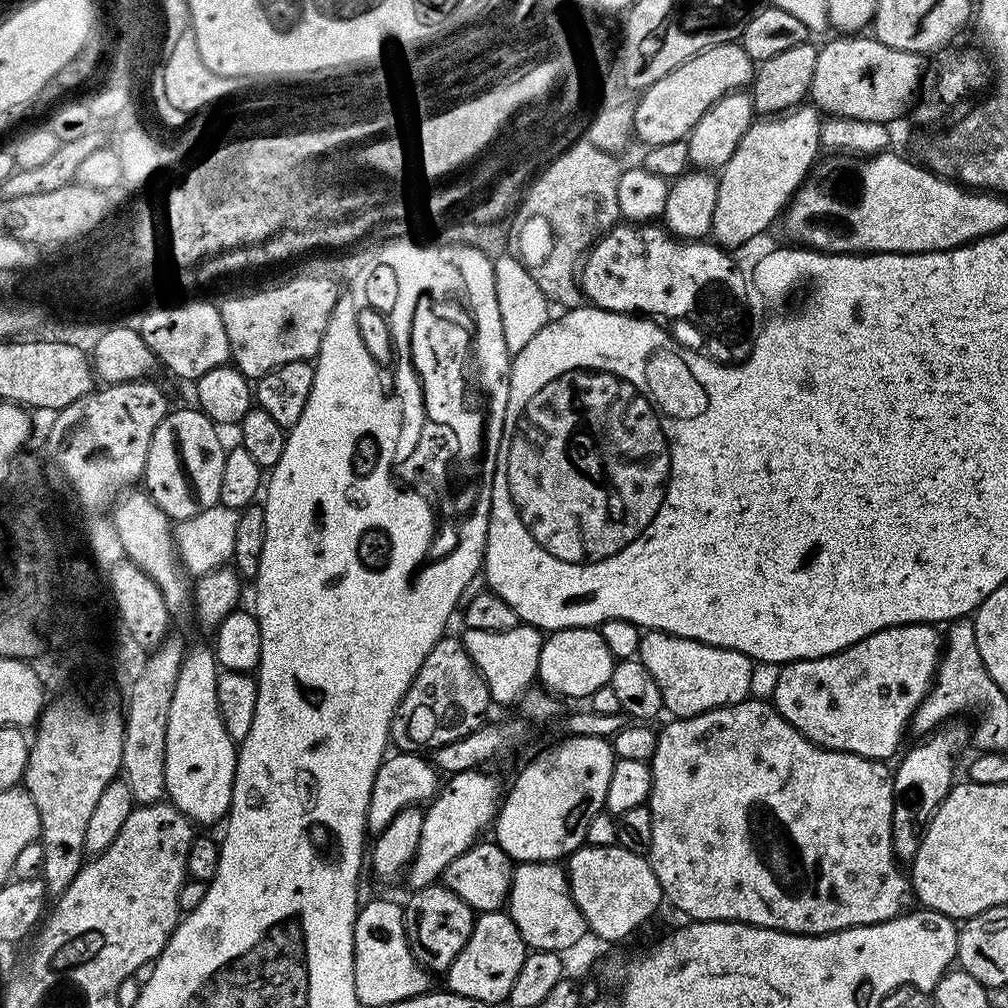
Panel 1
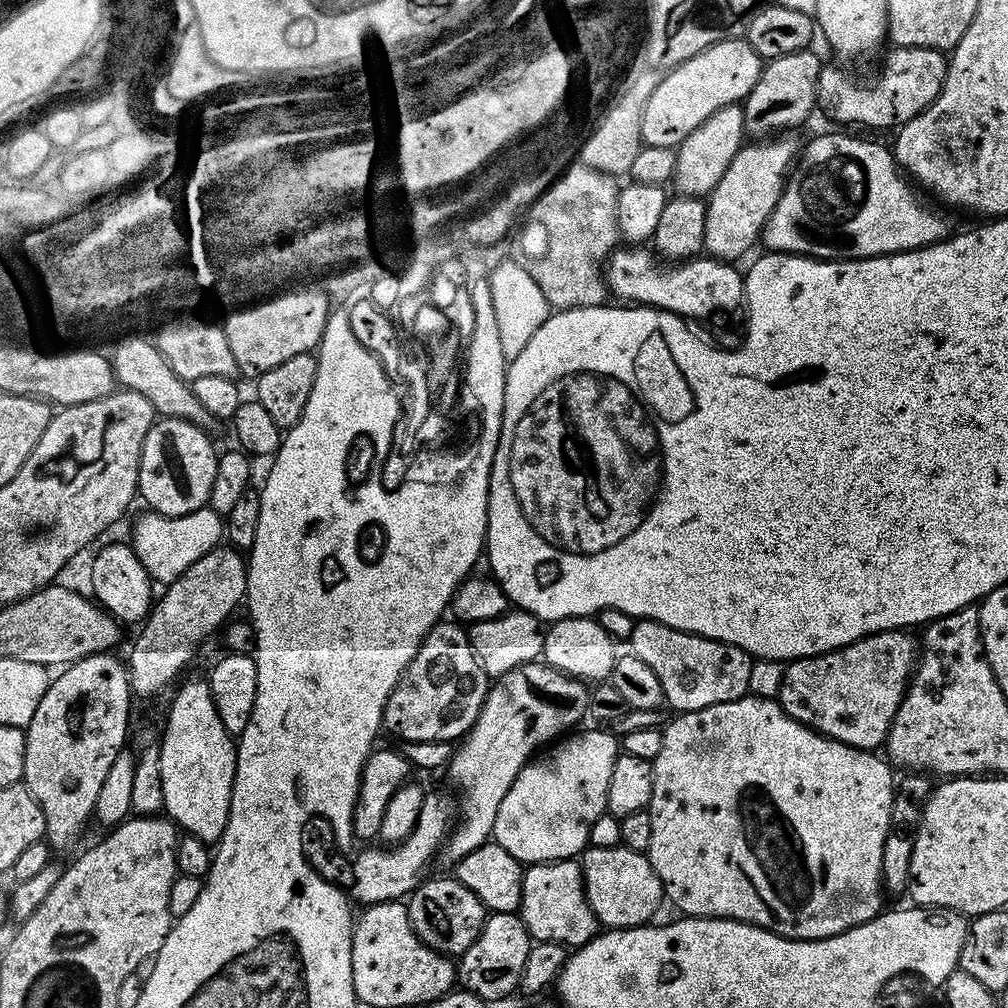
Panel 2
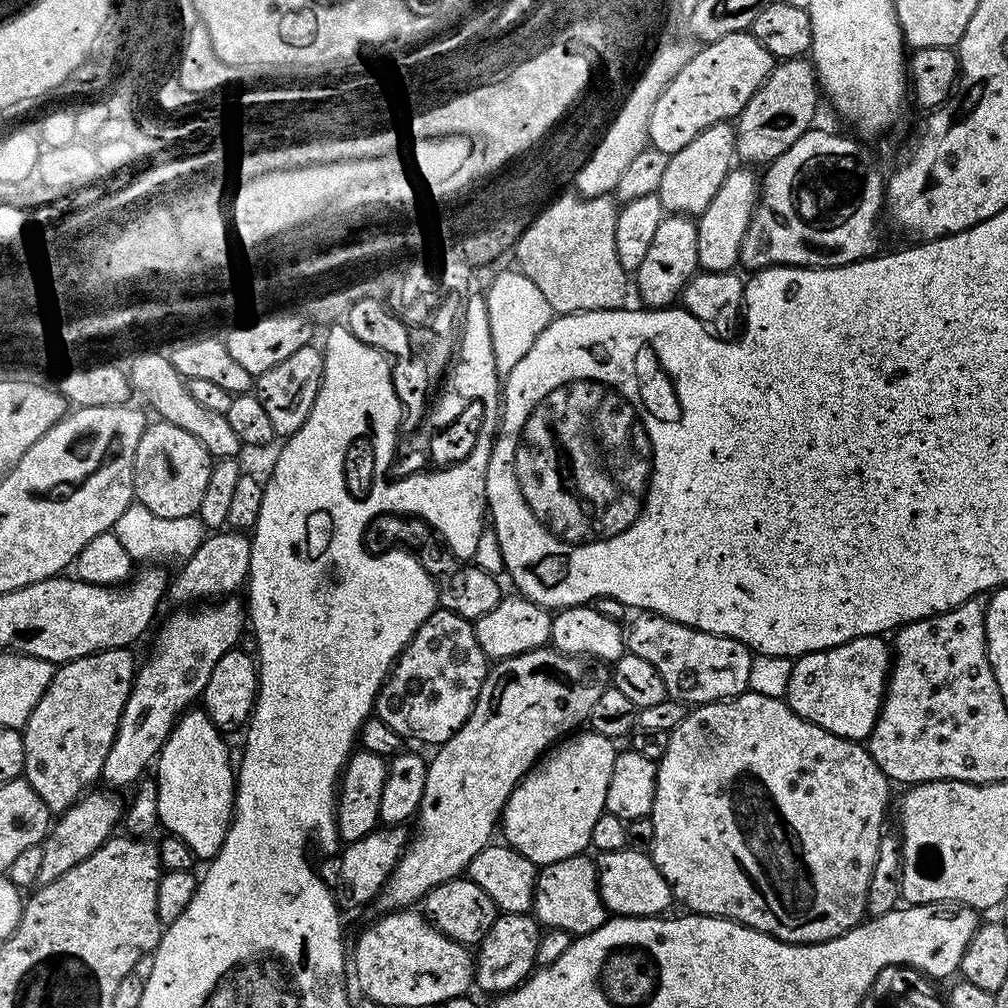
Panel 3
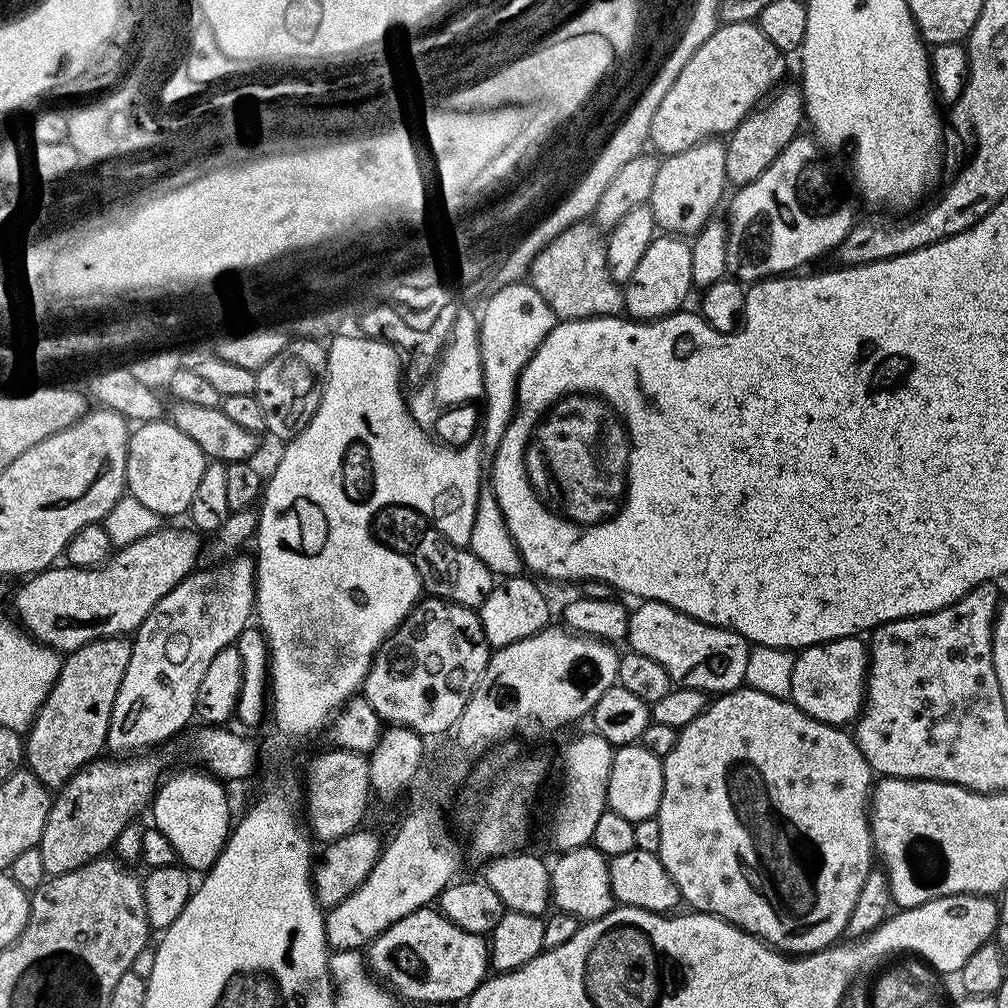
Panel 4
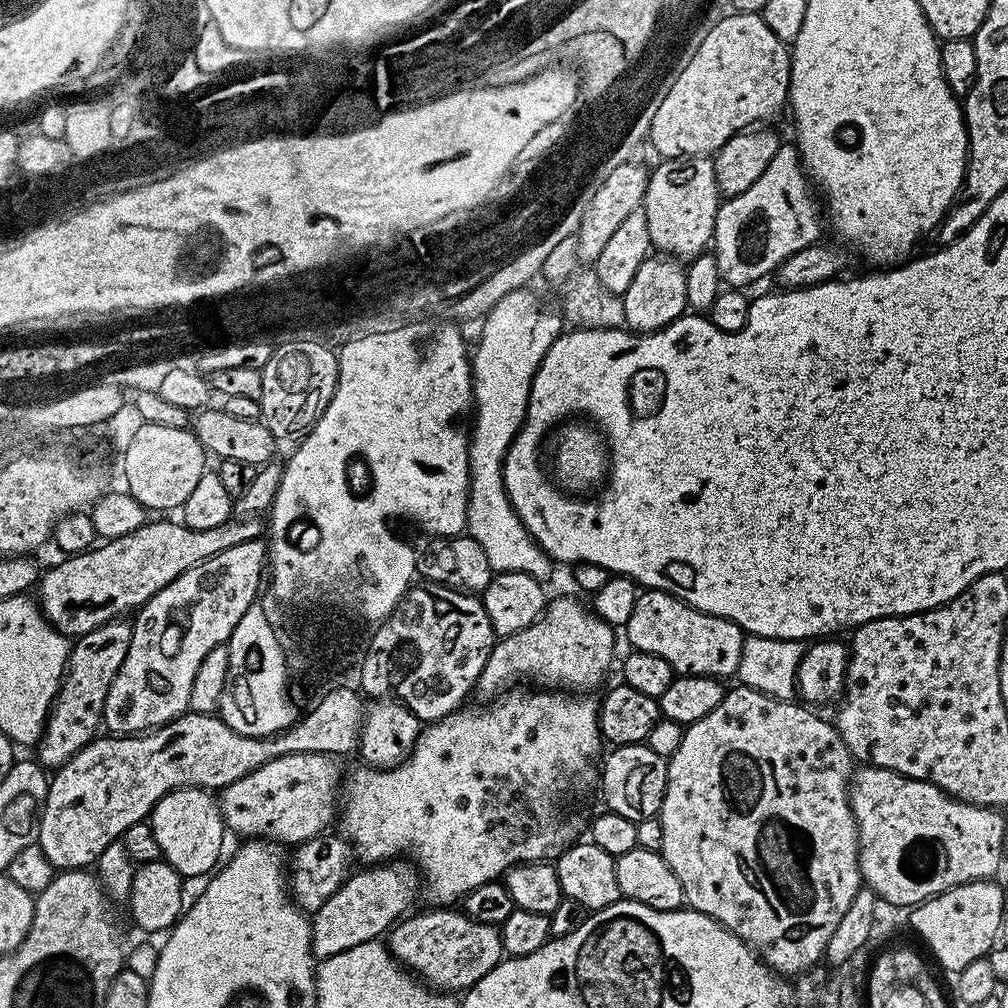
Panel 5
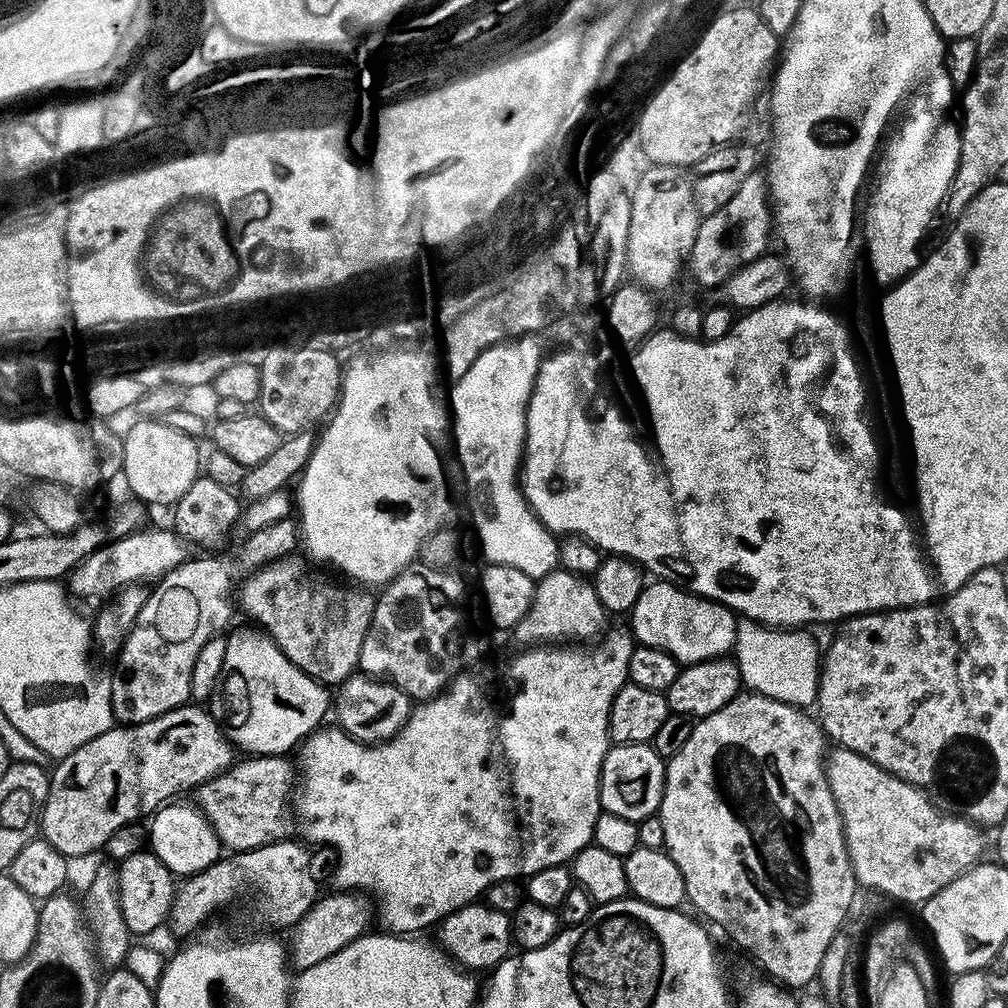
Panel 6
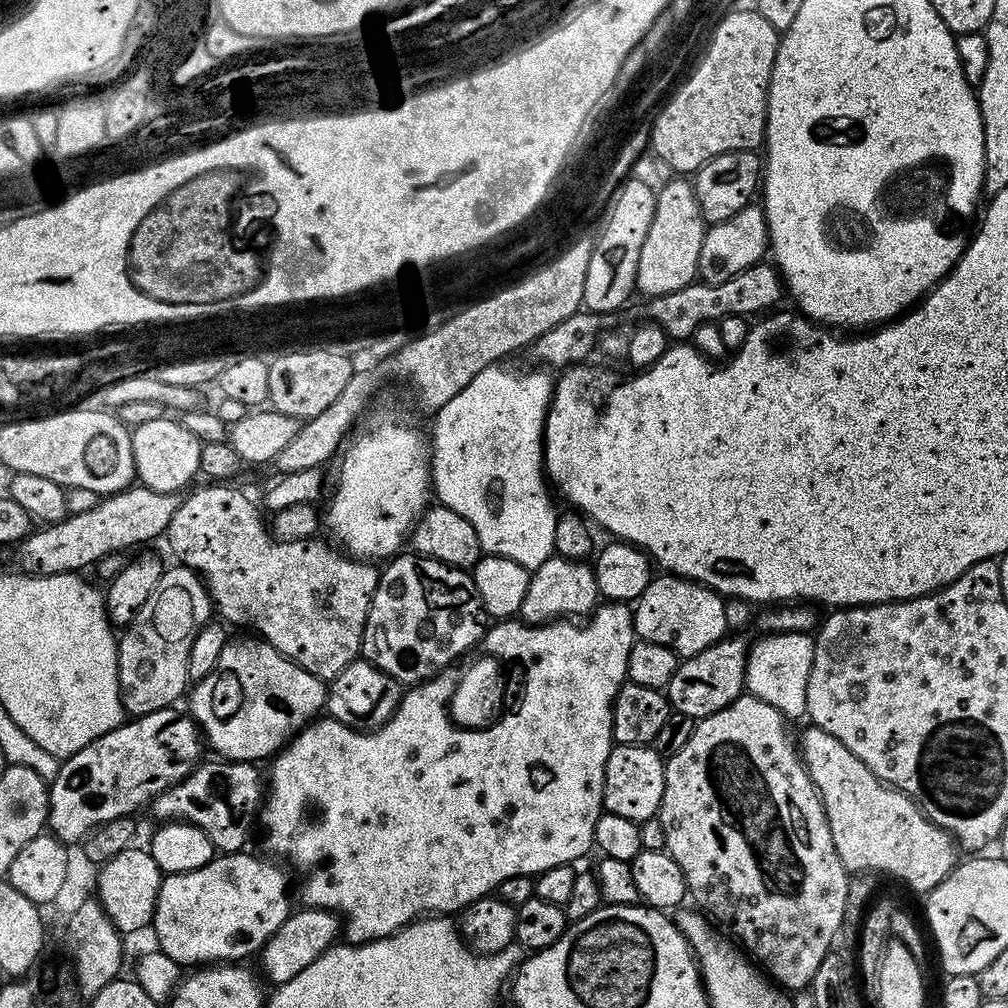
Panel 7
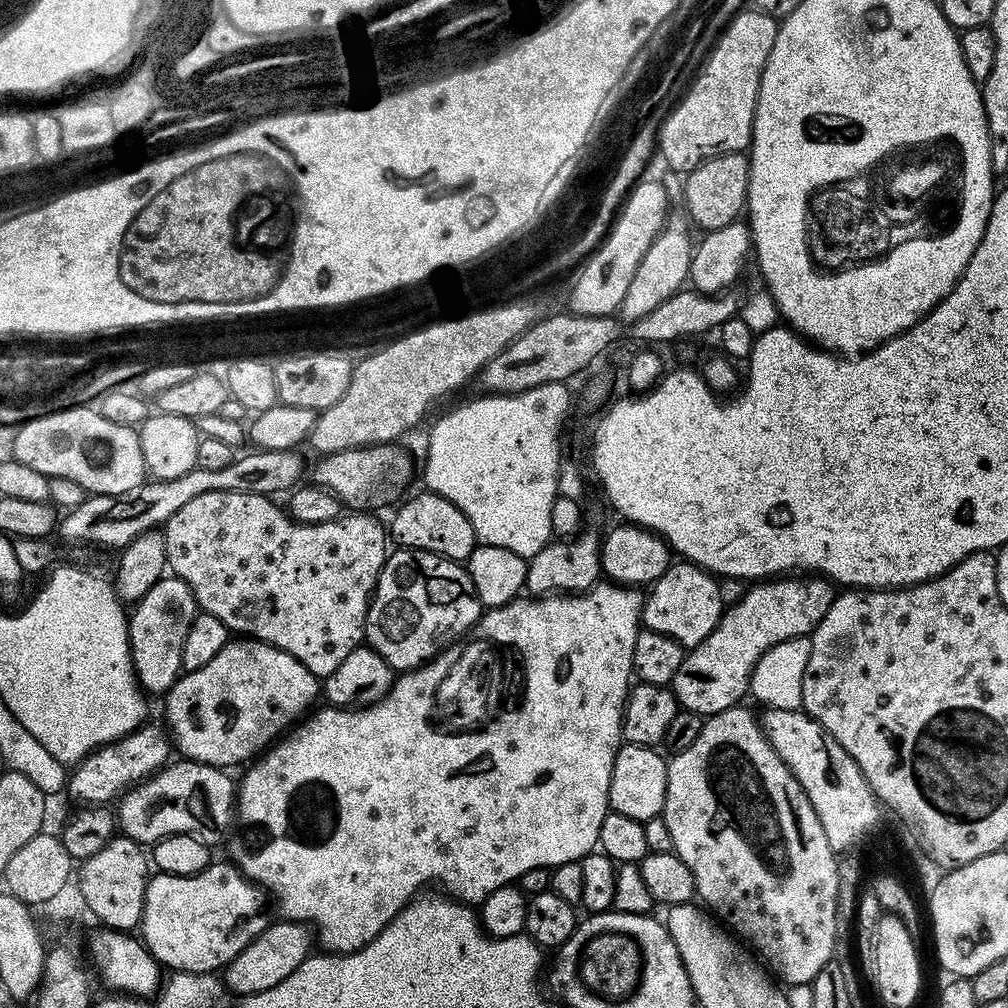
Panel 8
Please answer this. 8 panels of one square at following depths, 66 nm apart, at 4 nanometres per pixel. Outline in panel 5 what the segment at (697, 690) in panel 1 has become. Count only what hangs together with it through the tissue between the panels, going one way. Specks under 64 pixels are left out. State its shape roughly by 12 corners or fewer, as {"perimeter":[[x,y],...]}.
{"perimeter":[[641,591],[626,631],[677,677],[740,671],[746,633]]}

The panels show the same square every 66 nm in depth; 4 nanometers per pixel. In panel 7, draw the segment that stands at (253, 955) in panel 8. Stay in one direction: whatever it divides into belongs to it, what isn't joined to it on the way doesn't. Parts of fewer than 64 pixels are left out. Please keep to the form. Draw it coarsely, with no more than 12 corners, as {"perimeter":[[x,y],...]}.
{"perimeter":[[327,908],[288,915],[258,953],[269,985],[302,974],[333,947],[342,920]]}

